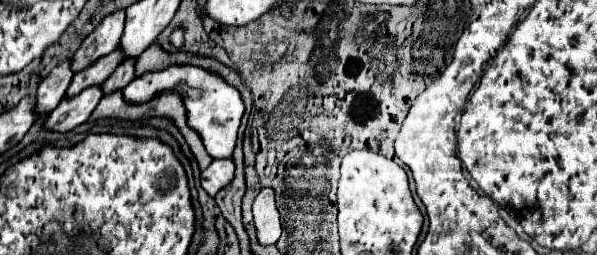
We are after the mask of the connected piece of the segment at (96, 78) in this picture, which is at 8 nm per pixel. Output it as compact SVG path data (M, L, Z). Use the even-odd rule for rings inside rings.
M114 50L112 54L108 54L104 58L98 58L86 70L74 74L72 76L72 82L68 86L68 98L72 98L72 94L80 94L80 90L84 90L88 86L102 84L116 70L116 66L120 64L120 60L122 60L122 52L120 50Z

